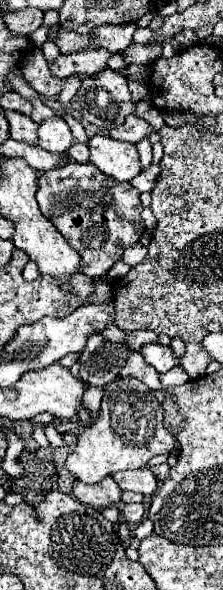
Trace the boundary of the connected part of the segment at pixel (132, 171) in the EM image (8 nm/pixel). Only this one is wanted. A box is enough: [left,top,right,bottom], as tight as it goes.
[89,136,141,182]

